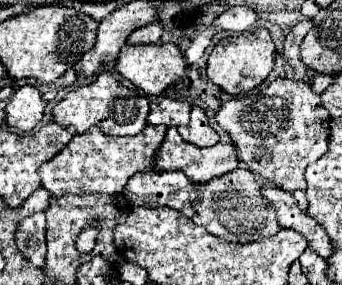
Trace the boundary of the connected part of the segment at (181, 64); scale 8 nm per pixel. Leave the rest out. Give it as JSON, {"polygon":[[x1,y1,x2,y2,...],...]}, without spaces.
{"polygon":[[146,44,146,46,124,46,118,56,116,70,128,78,134,86,144,90,148,96,160,96,168,86,184,80,188,62,176,44]]}

